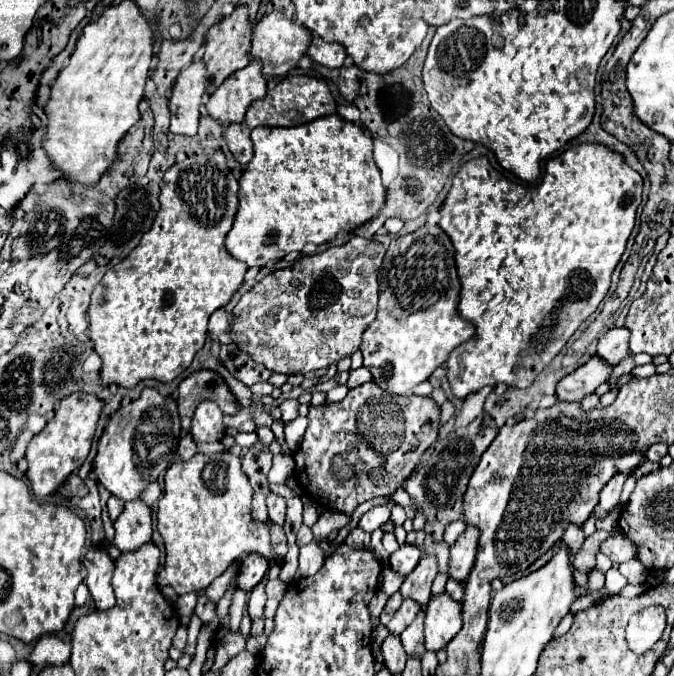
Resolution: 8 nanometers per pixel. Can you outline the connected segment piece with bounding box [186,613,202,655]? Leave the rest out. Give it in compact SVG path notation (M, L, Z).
M196 613L190 615L190 621L188 621L188 645L186 645L186 651L190 655L194 655L194 647L196 647L196 639L198 639L198 633L200 633L200 627L202 627L202 621Z

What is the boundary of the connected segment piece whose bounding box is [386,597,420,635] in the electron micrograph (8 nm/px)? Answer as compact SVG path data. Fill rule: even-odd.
M410 597L408 599L404 599L404 603L402 603L402 607L394 613L394 617L390 619L390 623L386 625L388 627L388 631L390 633L396 633L396 635L400 635L414 619L416 619L416 615L420 613L420 605L416 605Z

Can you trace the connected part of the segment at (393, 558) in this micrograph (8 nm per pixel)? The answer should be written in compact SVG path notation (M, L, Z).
M402 543L392 555L390 555L390 567L392 571L398 571L402 575L408 575L420 561L420 547L410 545L410 543Z

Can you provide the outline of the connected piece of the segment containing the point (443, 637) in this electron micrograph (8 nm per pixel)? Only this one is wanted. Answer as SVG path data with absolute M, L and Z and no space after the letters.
M448 593L434 595L424 617L426 649L440 651L460 629L460 603L452 601Z

